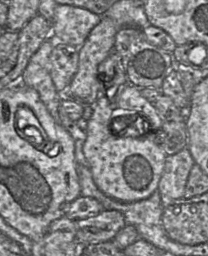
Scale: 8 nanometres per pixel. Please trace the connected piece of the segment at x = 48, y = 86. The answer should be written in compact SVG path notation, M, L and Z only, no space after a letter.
M44 40L38 50L33 54L21 77L24 84L35 89L54 120L60 123L59 105L60 95L50 76L50 55L53 45Z

